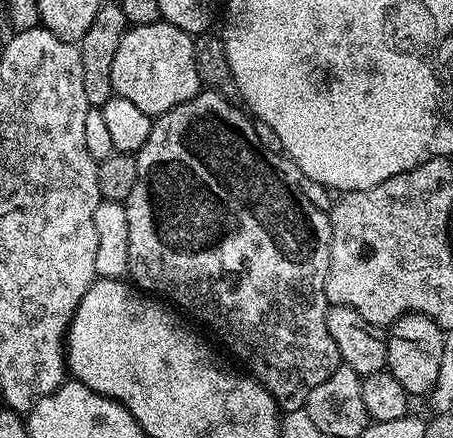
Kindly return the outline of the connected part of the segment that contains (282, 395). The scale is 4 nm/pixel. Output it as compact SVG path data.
M209 90L198 91L188 102L180 102L180 106L154 120L148 142L144 142L136 154L136 186L132 186L132 194L124 201L128 214L128 276L143 293L157 294L162 298L170 296L169 303L179 309L189 304L198 308L197 323L207 324L222 339L223 346L250 367L247 368L249 375L266 387L283 413L296 412L305 405L308 394L312 394L312 390L316 390L316 386L320 386L320 382L324 382L324 378L328 378L328 374L335 372L342 363L340 350L336 350L336 342L332 342L332 334L328 334L326 325L330 213L317 204L318 195L324 192L322 185L312 182L312 178L308 178L300 166L293 164L289 156L261 145L253 124L254 120L235 101L226 100L220 93Z

